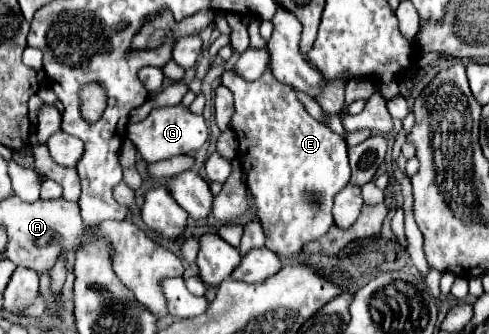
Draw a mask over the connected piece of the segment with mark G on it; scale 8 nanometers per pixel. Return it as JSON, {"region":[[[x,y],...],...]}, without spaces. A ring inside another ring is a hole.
{"region":[[[179,103],[173,107],[155,107],[143,121],[129,125],[127,137],[135,143],[145,161],[163,161],[167,157],[187,155],[199,149],[207,141],[207,125],[203,115],[195,115]]]}

